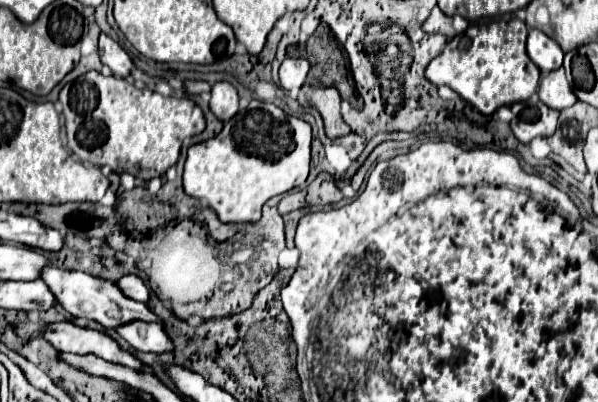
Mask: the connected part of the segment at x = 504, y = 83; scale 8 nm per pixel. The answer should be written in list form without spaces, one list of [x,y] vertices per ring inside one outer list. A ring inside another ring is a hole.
[[[499,18],[471,24],[463,34],[451,38],[443,54],[427,66],[427,80],[435,86],[449,86],[463,100],[471,102],[481,114],[493,114],[501,106],[529,100],[539,86],[539,68],[525,52],[527,24],[519,18]]]

